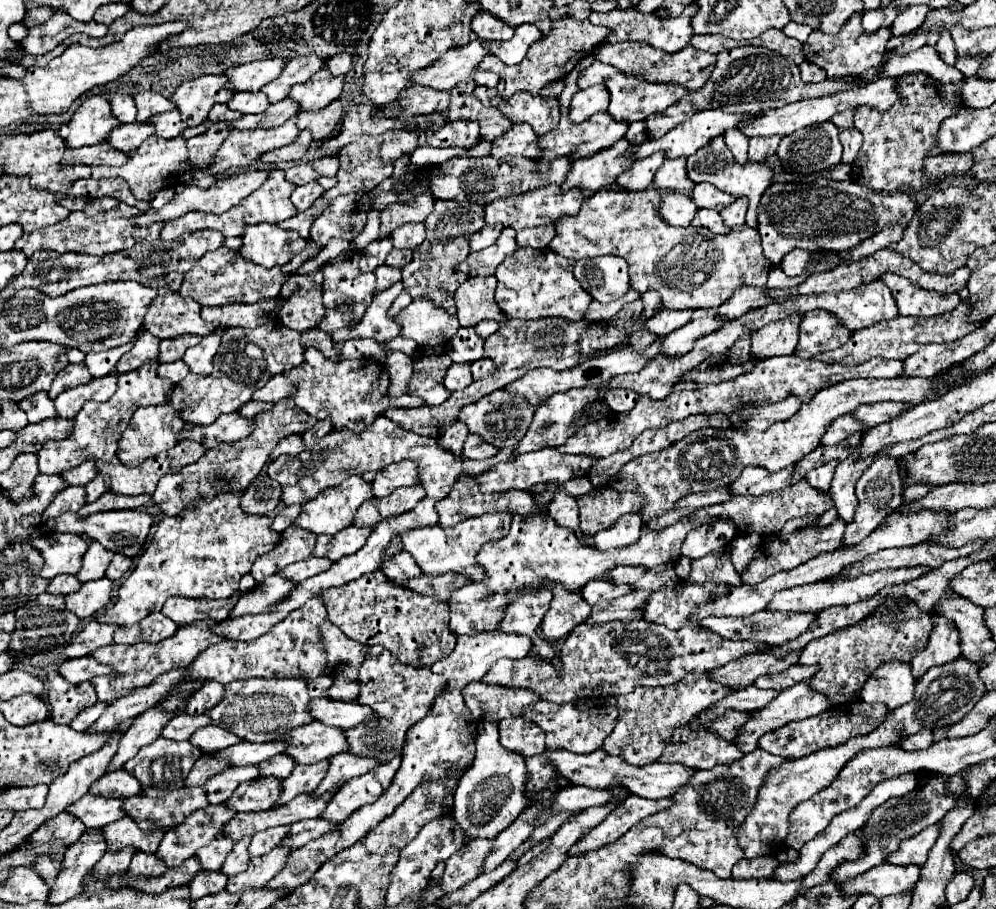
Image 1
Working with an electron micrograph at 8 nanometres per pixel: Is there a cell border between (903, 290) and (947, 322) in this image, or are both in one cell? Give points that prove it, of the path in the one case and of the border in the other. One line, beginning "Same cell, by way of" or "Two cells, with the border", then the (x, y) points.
Two cells, with the border (899, 315), (925, 318), (937, 317), (939, 314), (950, 312), (952, 309), (958, 307), (961, 300)

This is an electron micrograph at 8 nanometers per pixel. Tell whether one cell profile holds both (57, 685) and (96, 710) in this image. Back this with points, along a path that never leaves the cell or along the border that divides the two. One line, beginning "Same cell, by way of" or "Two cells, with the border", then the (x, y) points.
Two cells, with the border (70, 726), (70, 723), (84, 709), (87, 709), (88, 707), (95, 705), (97, 702)

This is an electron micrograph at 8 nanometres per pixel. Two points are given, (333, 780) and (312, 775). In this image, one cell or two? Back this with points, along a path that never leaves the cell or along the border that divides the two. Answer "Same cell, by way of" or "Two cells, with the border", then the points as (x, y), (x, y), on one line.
Two cells, with the border (311, 794), (315, 792), (315, 790), (318, 788), (318, 785), (320, 785), (320, 783), (322, 782), (322, 779), (326, 776), (329, 767), (329, 760)

